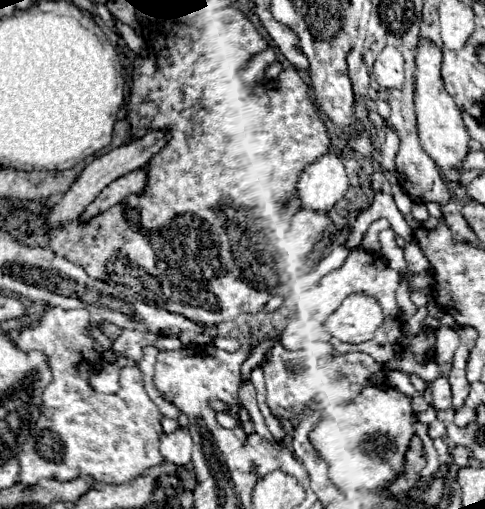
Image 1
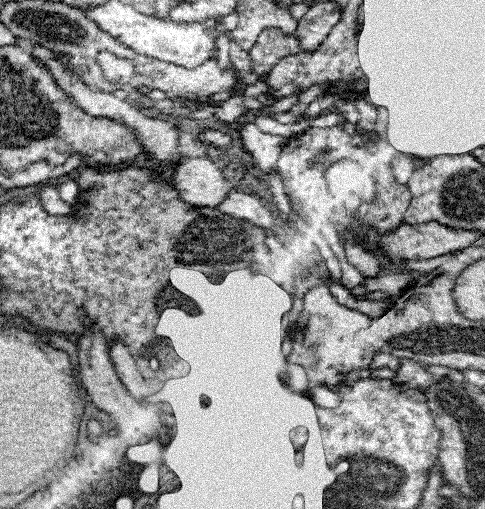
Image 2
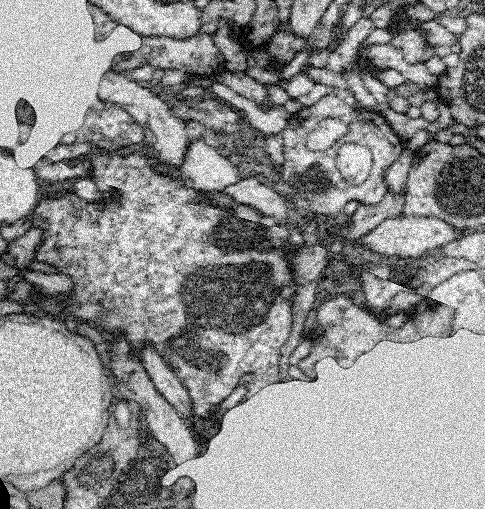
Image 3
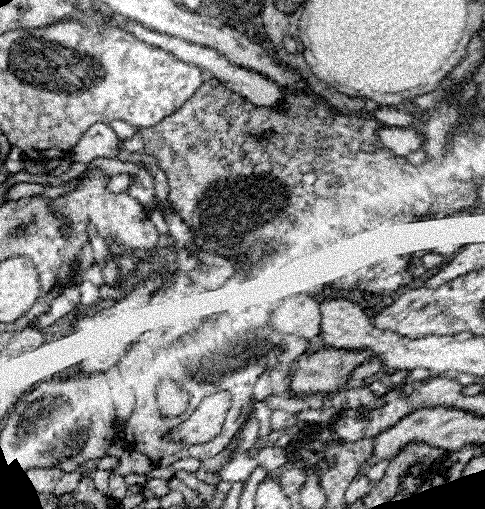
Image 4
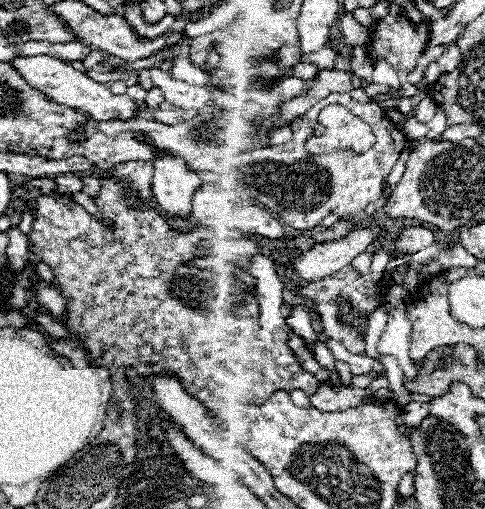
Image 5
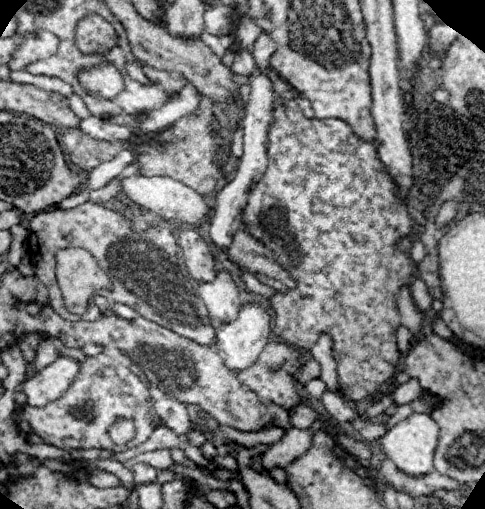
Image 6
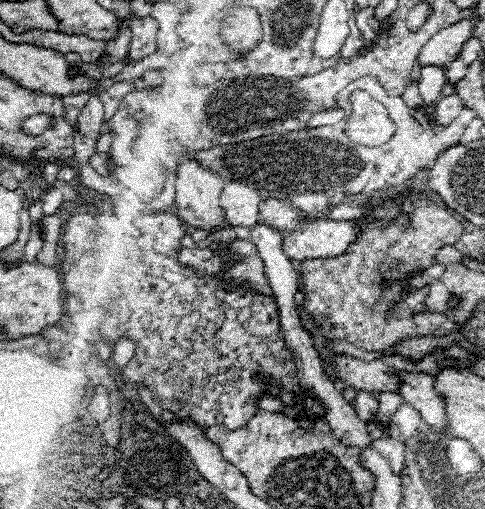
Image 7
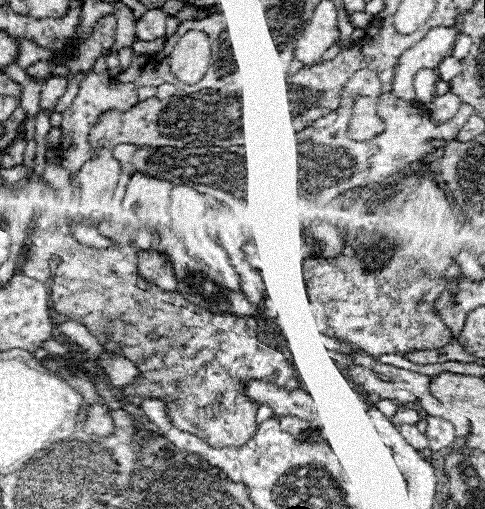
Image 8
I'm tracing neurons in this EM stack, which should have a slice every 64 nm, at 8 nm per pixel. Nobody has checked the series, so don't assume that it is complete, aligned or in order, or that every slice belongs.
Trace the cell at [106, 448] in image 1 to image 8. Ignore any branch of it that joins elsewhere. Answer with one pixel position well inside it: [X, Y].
[326, 508]

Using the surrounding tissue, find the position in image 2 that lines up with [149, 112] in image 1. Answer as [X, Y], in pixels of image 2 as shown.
[51, 306]

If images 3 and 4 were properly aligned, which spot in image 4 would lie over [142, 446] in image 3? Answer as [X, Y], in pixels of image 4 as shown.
[262, 25]

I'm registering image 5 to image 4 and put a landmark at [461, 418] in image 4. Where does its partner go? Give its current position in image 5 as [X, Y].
[103, 35]

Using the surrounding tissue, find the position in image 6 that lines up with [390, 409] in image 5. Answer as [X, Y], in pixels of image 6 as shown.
[232, 43]

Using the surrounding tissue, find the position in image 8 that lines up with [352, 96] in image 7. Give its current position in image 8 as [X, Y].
[345, 95]

